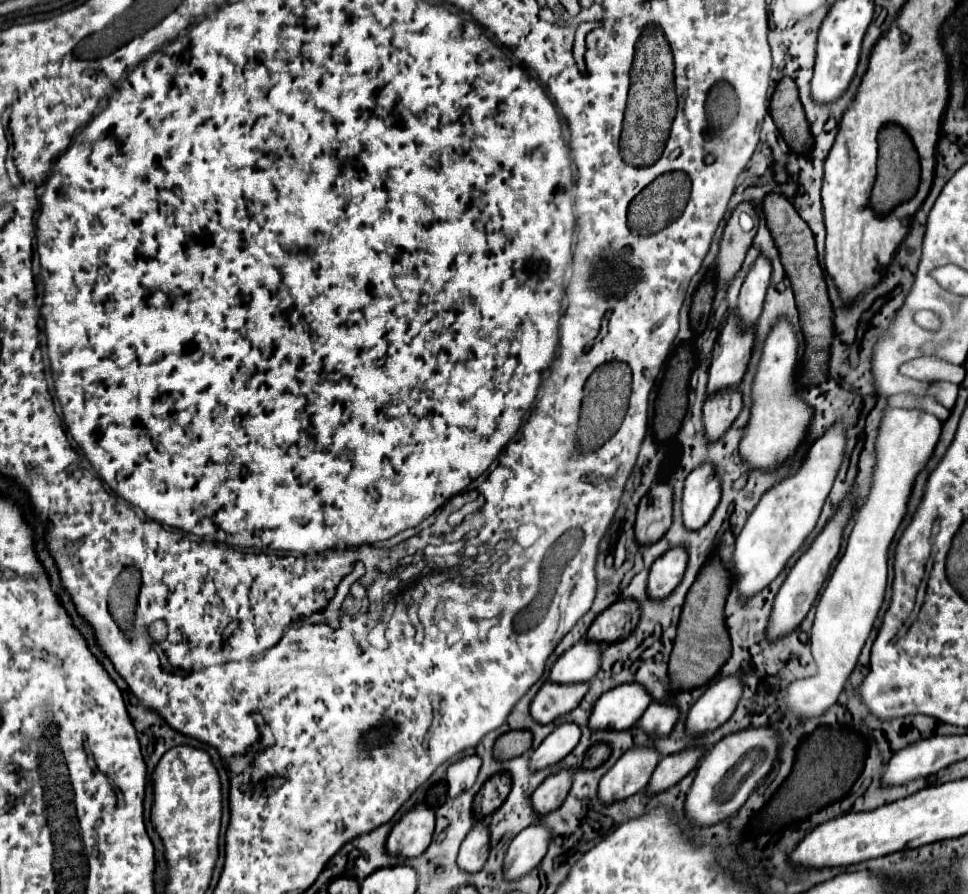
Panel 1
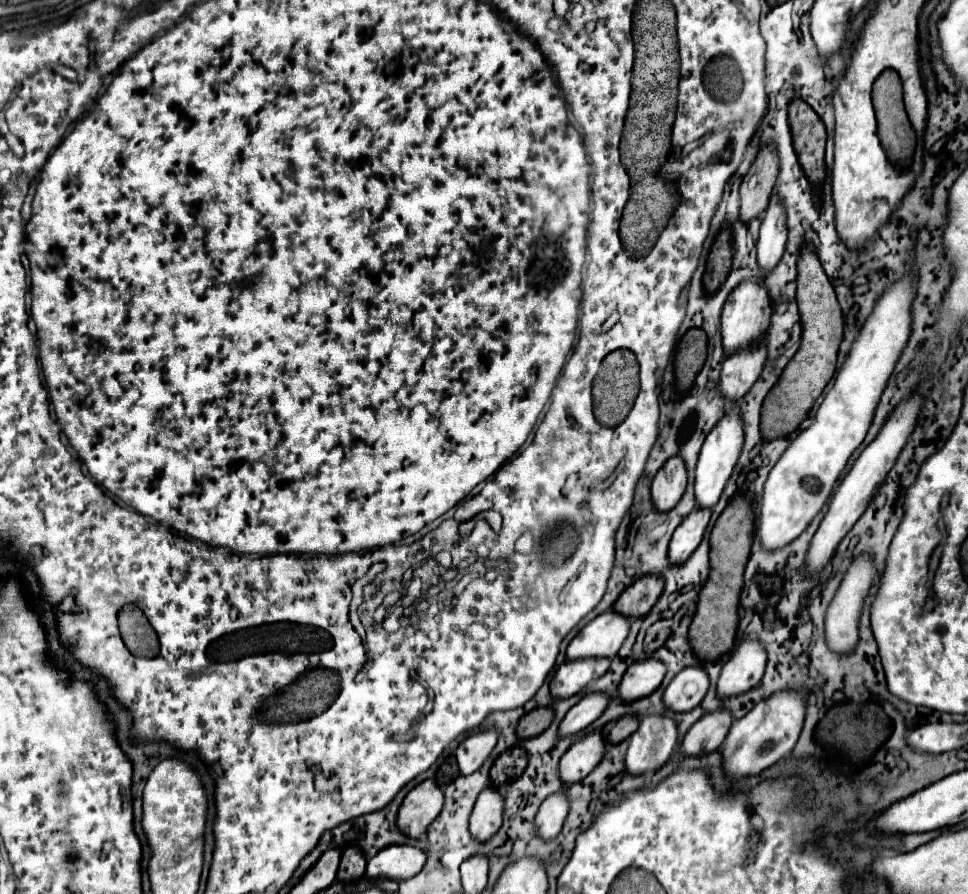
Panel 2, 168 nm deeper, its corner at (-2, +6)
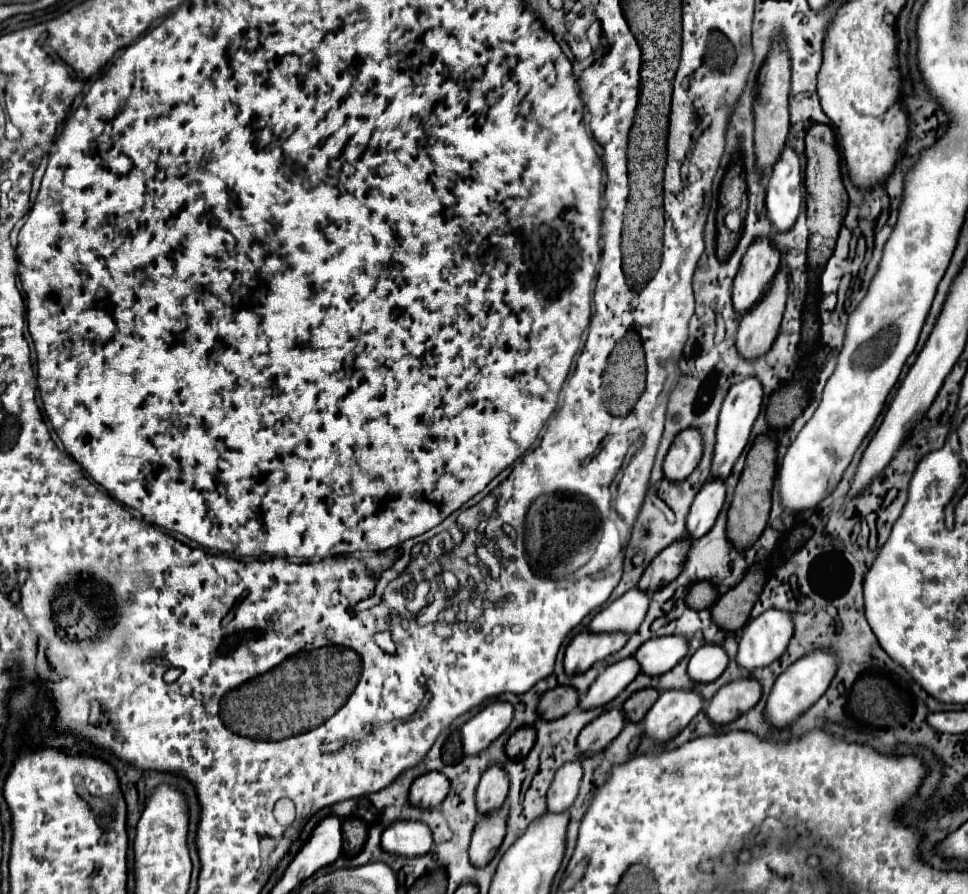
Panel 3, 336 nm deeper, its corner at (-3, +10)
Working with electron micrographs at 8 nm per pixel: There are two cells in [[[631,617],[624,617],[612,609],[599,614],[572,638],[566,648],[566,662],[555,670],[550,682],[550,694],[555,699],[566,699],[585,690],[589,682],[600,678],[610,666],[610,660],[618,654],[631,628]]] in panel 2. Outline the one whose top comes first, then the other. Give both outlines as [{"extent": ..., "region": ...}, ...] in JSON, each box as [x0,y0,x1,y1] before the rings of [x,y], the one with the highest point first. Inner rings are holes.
[{"extent":[565,609,632,662],"region":[[[612,609],[599,614],[572,638],[572,641],[568,644],[568,648],[566,648],[565,656],[567,662],[591,658],[614,658],[618,654],[624,640],[626,640],[626,636],[628,636],[632,621],[631,617],[624,617],[621,613],[616,613]]]},{"extent":[550,659,611,699],"region":[[[582,659],[564,662],[555,670],[550,682],[550,694],[566,699],[585,690],[589,682],[600,678],[610,666],[611,659]]]}]

